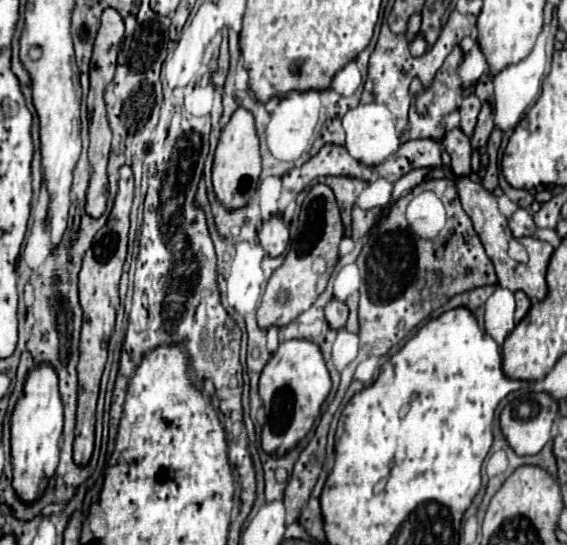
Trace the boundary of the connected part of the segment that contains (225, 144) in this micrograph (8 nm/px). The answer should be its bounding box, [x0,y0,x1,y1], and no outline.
[211,107,261,211]

